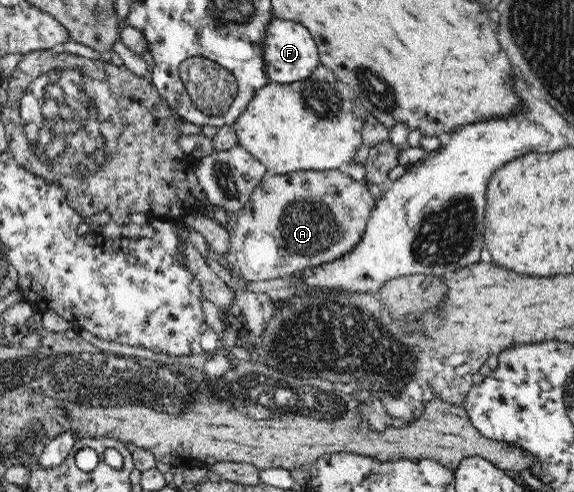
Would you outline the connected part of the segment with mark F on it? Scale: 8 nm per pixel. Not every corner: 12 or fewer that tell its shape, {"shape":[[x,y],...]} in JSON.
{"shape":[[273,16],[262,41],[265,73],[280,84],[319,65],[308,28]]}

